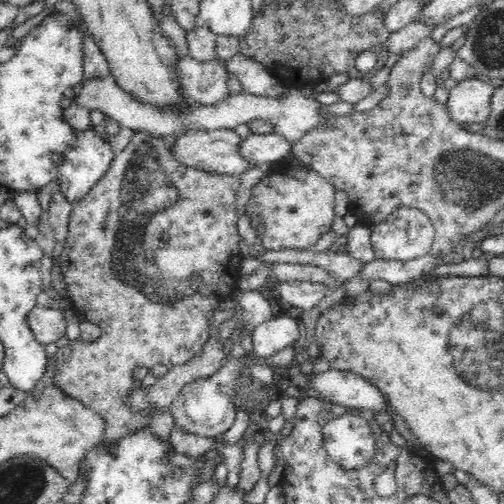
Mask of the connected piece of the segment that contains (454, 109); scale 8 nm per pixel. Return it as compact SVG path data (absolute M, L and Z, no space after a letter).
M475 76L462 80L448 90L449 99L446 102L451 118L460 123L471 123L474 128L486 123L492 115L492 100L496 93L496 84L485 78Z

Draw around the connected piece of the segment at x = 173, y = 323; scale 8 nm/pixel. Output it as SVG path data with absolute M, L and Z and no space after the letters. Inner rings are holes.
M147 131L134 132L132 140L121 153L116 155L110 168L102 181L84 198L81 202L75 203L71 210L67 235L63 243L63 250L58 258L61 266L60 276L66 282L66 296L72 304L72 308L85 320L93 322L102 329L102 335L95 342L86 343L80 340L64 341L60 343L56 352L56 364L53 386L59 388L68 397L86 405L88 409L98 411L106 419L106 436L103 446L108 448L112 442L122 440L130 434L136 434L144 428L150 428L151 418L140 409L134 409L130 405L130 396L135 386L133 378L134 370L137 367L151 369L156 365L164 365L169 369L186 364L193 356L196 356L206 342L211 338L210 324L214 312L229 304L229 301L239 293L240 262L242 262L242 248L240 244L244 238L238 232L238 215L235 208L237 191L242 178L238 175L220 174L213 171L203 171L179 163L174 159L174 154L160 137L154 137Z

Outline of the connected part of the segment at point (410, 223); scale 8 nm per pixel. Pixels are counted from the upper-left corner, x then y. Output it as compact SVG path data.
M402 207L384 222L372 225L372 247L379 259L407 261L430 253L435 238L433 222L421 210Z

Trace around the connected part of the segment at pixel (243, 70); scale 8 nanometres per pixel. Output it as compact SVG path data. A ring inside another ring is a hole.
M239 53L224 64L238 79L244 93L280 98L288 96L288 88L267 67L264 67L262 62Z

